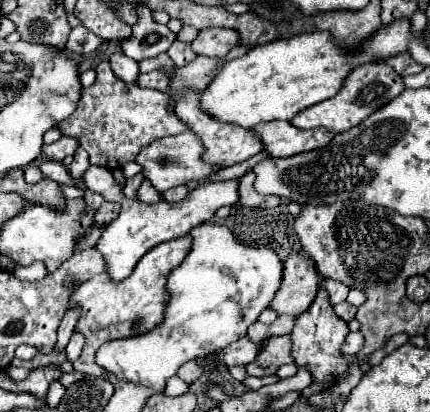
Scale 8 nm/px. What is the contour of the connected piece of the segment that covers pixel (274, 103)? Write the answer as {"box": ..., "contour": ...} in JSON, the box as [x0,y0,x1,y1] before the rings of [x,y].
{"box":[201,19,411,129],"contour":[[[401,19],[389,27],[381,27],[357,51],[339,49],[329,33],[301,33],[291,39],[253,47],[243,57],[229,61],[215,75],[201,95],[201,109],[221,123],[233,123],[243,129],[275,119],[291,121],[299,111],[333,97],[353,67],[407,51],[411,37],[411,23]]]}

